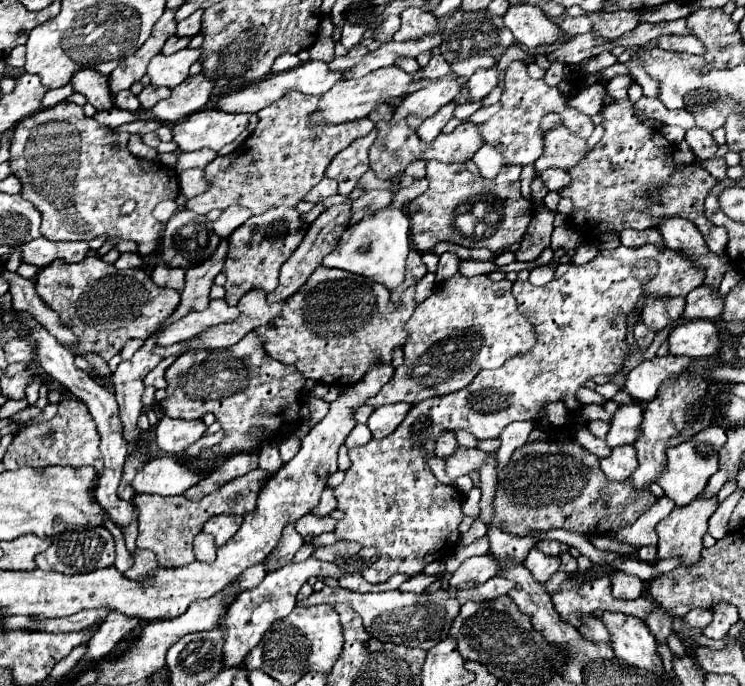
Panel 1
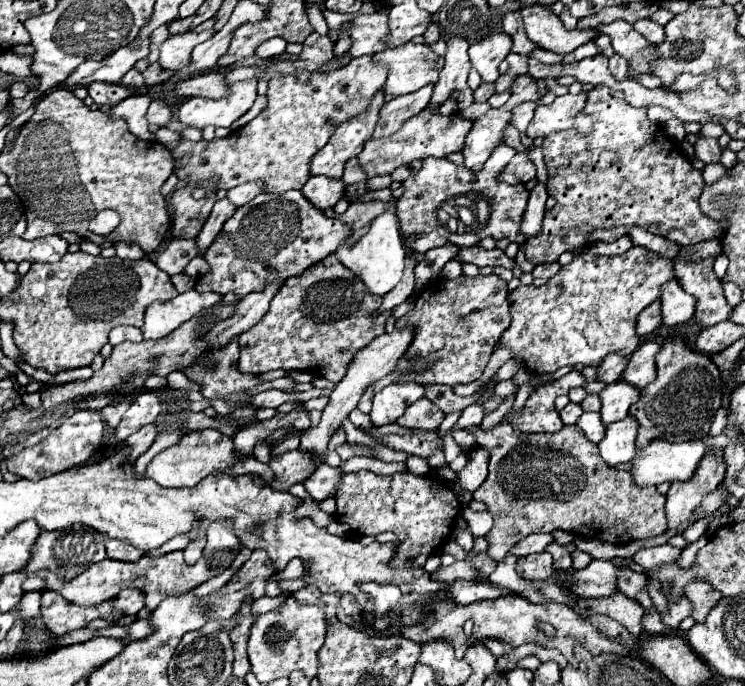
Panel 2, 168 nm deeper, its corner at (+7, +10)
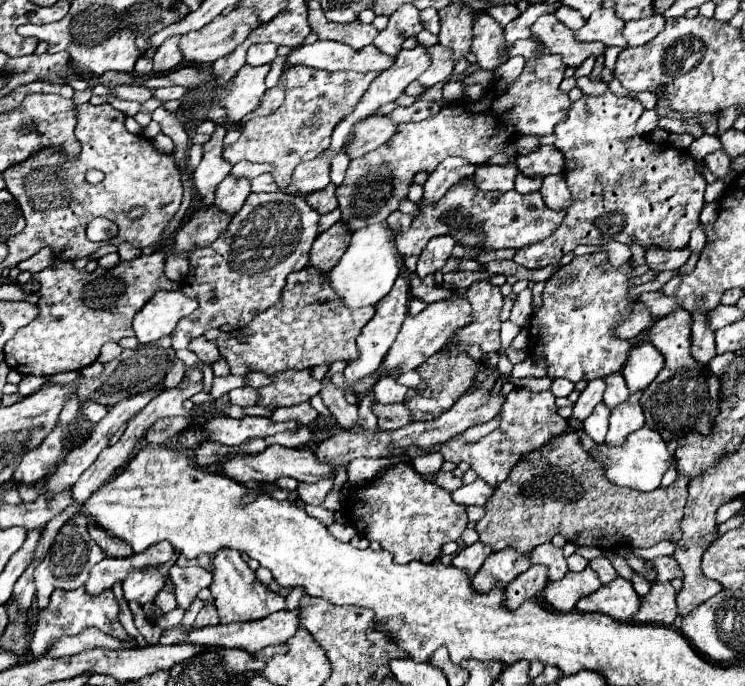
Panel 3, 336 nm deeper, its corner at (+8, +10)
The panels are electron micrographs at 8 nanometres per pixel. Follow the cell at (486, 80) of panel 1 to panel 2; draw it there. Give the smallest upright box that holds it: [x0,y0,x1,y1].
[468,33,512,83]

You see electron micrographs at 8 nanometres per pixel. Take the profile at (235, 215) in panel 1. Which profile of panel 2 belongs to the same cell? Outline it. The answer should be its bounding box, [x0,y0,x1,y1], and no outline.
[228,181,264,207]

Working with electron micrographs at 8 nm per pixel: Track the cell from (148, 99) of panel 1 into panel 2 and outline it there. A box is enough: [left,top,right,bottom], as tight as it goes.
[144,61,172,85]

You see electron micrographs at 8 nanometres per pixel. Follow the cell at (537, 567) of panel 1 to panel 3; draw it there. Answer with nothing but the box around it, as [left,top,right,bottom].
[505,565,547,609]

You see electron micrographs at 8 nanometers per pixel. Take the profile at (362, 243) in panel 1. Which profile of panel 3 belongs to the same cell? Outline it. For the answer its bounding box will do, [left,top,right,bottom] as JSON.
[331,223,401,309]

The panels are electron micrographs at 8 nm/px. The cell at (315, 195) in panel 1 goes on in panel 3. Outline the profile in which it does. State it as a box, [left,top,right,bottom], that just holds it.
[305,183,337,213]

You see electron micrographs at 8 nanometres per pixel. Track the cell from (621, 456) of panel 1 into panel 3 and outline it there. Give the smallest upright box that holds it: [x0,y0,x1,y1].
[605,393,645,447]

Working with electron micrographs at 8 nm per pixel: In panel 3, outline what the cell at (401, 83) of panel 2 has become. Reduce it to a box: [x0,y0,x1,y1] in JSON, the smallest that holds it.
[419,45,453,89]

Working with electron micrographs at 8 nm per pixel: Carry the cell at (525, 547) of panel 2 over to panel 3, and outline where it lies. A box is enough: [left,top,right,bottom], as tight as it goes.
[473,549,531,591]

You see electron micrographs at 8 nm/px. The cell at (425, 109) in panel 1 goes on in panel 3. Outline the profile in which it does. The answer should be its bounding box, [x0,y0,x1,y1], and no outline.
[345,113,397,159]

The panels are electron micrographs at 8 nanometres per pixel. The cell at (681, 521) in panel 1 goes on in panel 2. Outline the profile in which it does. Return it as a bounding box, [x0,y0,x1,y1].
[666,449,728,529]

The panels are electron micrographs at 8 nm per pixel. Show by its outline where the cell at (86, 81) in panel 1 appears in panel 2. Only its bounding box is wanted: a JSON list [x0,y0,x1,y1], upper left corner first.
[88,83,136,107]

